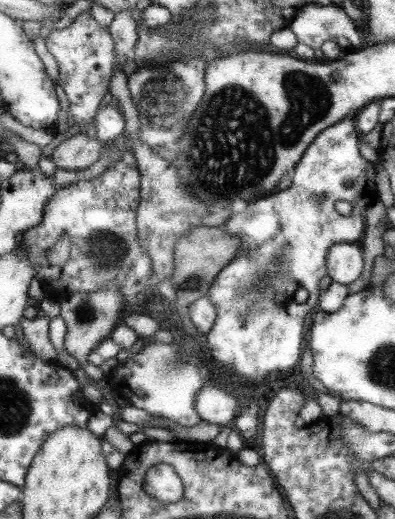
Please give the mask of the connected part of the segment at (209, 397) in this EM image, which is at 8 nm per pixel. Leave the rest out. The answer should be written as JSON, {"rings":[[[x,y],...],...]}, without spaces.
{"rings":[[[213,382],[205,384],[195,394],[195,413],[201,421],[211,425],[232,426],[241,403]]]}

